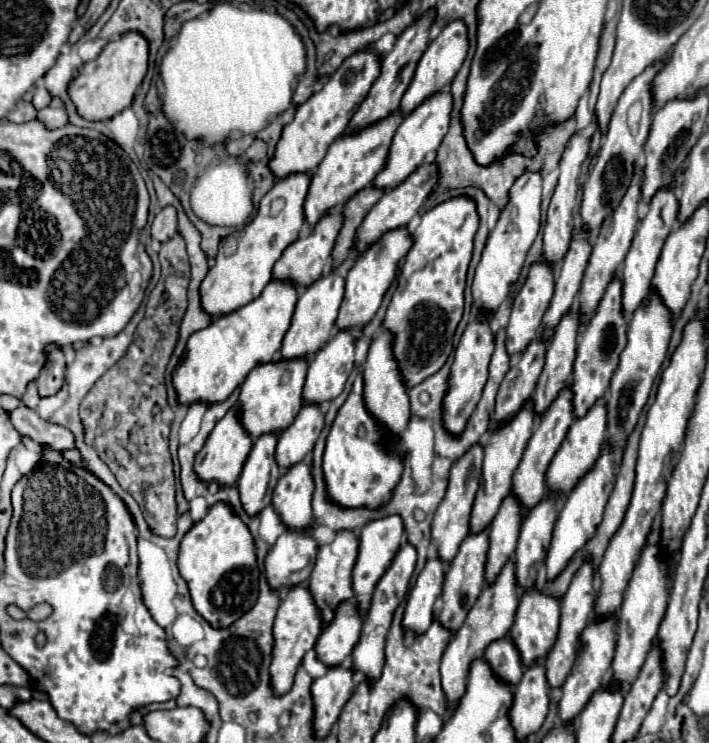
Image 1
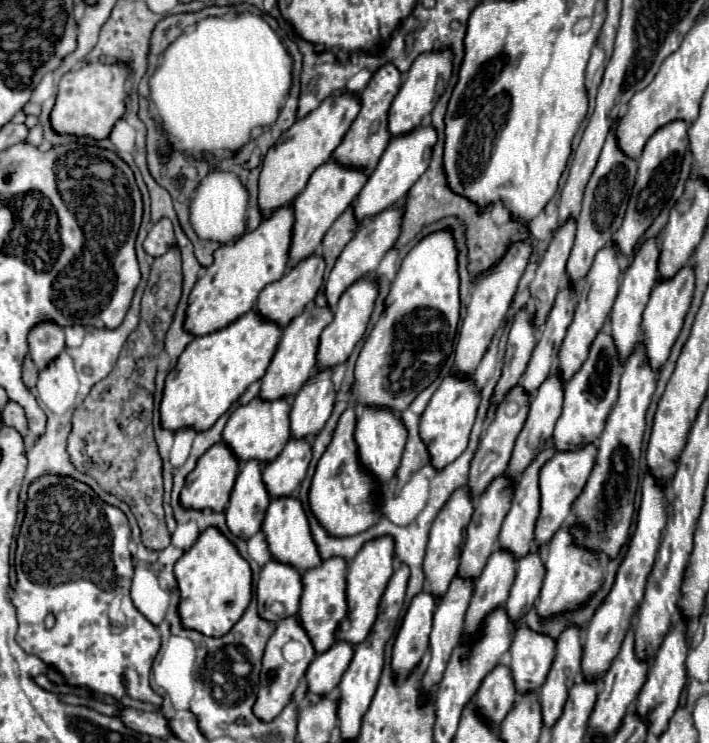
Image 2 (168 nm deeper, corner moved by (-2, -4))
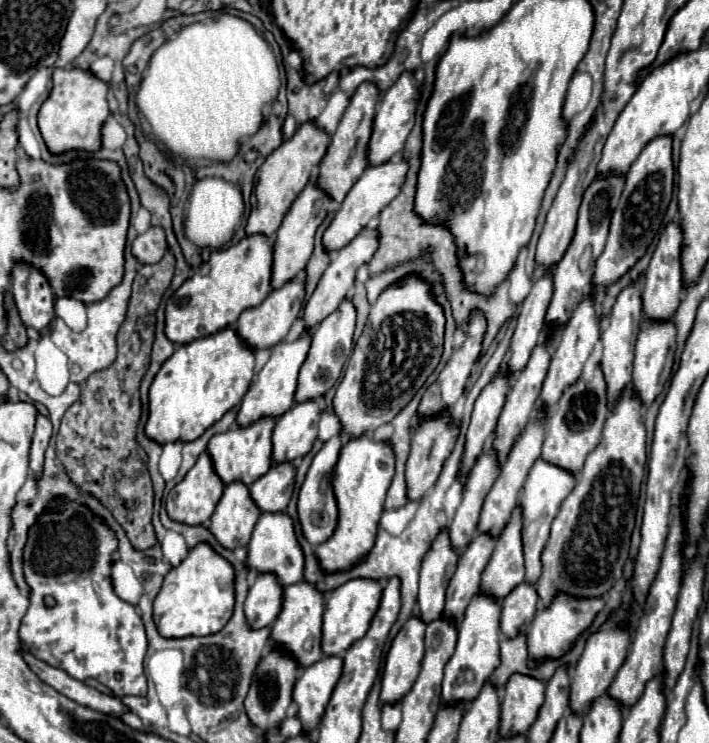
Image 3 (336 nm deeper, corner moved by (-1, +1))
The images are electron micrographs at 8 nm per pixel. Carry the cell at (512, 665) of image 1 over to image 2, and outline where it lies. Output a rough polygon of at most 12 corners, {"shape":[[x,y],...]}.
{"shape":[[492,668],[474,702],[478,712],[500,726],[516,700],[512,672]]}

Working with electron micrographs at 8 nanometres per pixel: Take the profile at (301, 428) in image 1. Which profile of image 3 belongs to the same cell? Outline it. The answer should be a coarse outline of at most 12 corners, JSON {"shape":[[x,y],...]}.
{"shape":[[273,465],[253,489],[263,513],[287,509],[293,495],[295,469]]}

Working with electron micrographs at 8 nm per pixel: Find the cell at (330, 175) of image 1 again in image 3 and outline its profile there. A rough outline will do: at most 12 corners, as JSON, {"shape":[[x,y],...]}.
{"shape":[[311,183],[273,241],[273,289],[299,277],[331,199]]}

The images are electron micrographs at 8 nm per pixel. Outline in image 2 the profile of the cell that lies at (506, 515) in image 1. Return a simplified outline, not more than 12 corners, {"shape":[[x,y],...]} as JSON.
{"shape":[[494,550],[474,584],[464,636],[502,606],[514,582],[510,550]]}

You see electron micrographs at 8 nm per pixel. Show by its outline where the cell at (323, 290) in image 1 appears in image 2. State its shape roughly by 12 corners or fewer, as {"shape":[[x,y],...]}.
{"shape":[[310,304],[284,328],[260,396],[290,398],[316,370],[332,308]]}

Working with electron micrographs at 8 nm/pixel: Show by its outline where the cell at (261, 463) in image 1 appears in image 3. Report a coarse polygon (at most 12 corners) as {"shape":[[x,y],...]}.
{"shape":[[243,483],[225,487],[211,533],[225,549],[245,547],[261,511]]}

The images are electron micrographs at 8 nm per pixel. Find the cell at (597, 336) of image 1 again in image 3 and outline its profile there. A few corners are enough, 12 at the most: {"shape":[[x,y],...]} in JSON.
{"shape":[[597,367],[545,421],[541,459],[579,477],[607,409]]}

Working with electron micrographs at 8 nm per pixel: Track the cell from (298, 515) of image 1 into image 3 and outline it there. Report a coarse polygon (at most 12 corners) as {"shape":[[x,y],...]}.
{"shape":[[263,513],[247,569],[281,587],[303,579],[303,553],[287,513]]}

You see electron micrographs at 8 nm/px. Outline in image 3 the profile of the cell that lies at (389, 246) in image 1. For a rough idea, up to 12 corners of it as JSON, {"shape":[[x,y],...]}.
{"shape":[[345,299],[311,333],[297,401],[325,395],[353,351]]}

